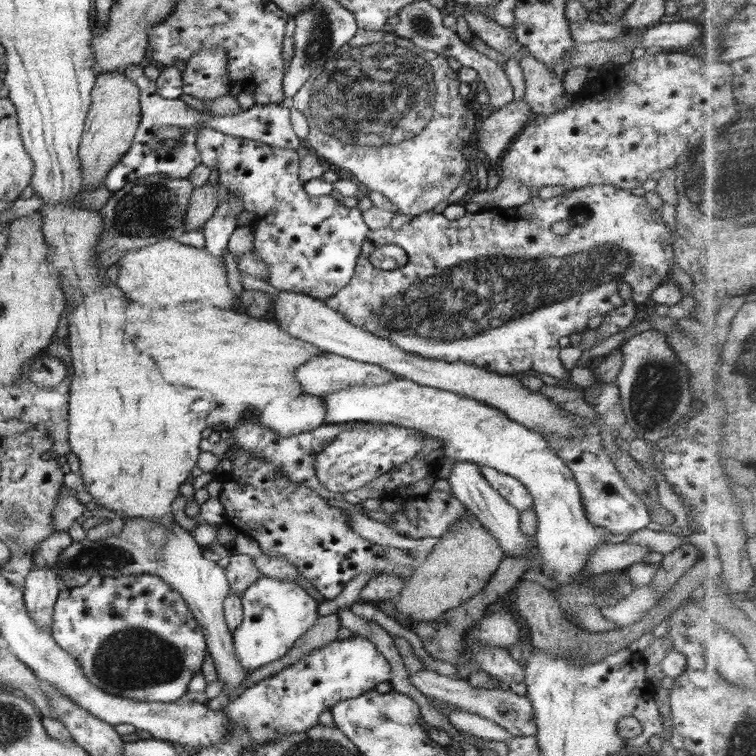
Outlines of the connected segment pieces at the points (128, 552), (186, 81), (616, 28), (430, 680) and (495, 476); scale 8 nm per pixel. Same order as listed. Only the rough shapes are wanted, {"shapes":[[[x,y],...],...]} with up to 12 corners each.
{"shapes":[[[139,517],[62,549],[67,589],[160,576],[204,632],[222,692],[246,679],[223,613],[225,569],[191,532]],[[223,49],[186,62],[182,90],[200,100],[230,94]],[[569,22],[576,42],[613,40],[629,29],[625,22]],[[426,668],[408,680],[425,696],[478,714],[514,737],[536,736],[527,696],[474,687]],[[486,465],[479,472],[514,509],[533,507],[531,495],[516,478]]]}

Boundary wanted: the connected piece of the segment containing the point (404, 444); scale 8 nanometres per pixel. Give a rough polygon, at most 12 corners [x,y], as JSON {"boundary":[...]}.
{"boundary":[[347,422],[314,459],[334,493],[356,490],[424,448],[424,433]]}

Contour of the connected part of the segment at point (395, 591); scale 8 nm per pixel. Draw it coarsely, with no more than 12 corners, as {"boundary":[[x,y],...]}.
{"boundary":[[372,577],[360,590],[359,601],[397,602],[404,587],[402,577]]}

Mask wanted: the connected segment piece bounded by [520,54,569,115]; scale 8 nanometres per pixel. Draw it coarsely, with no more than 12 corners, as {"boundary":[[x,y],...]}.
{"boundary":[[528,54],[523,98],[538,115],[569,97],[560,77]]}

